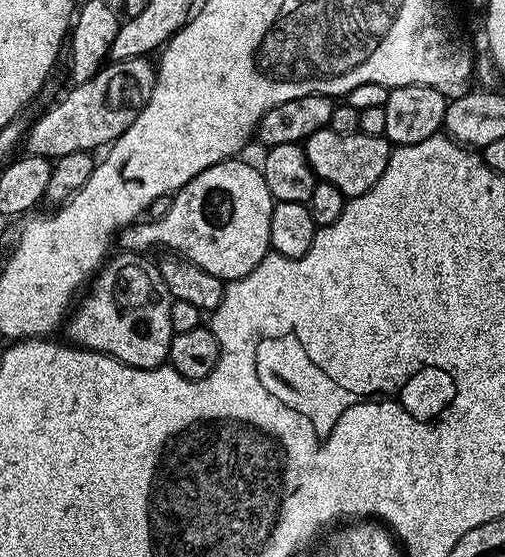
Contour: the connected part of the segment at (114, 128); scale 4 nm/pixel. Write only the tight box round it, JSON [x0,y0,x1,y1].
[23,57,157,159]

